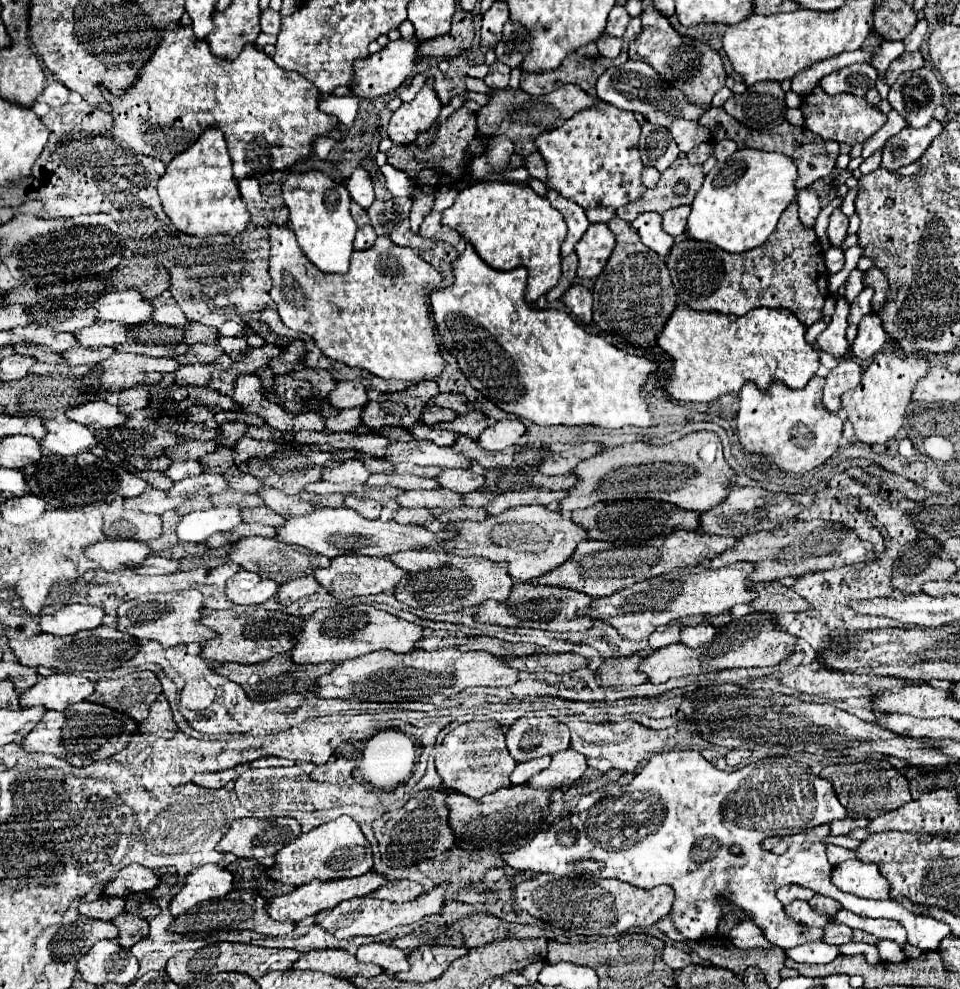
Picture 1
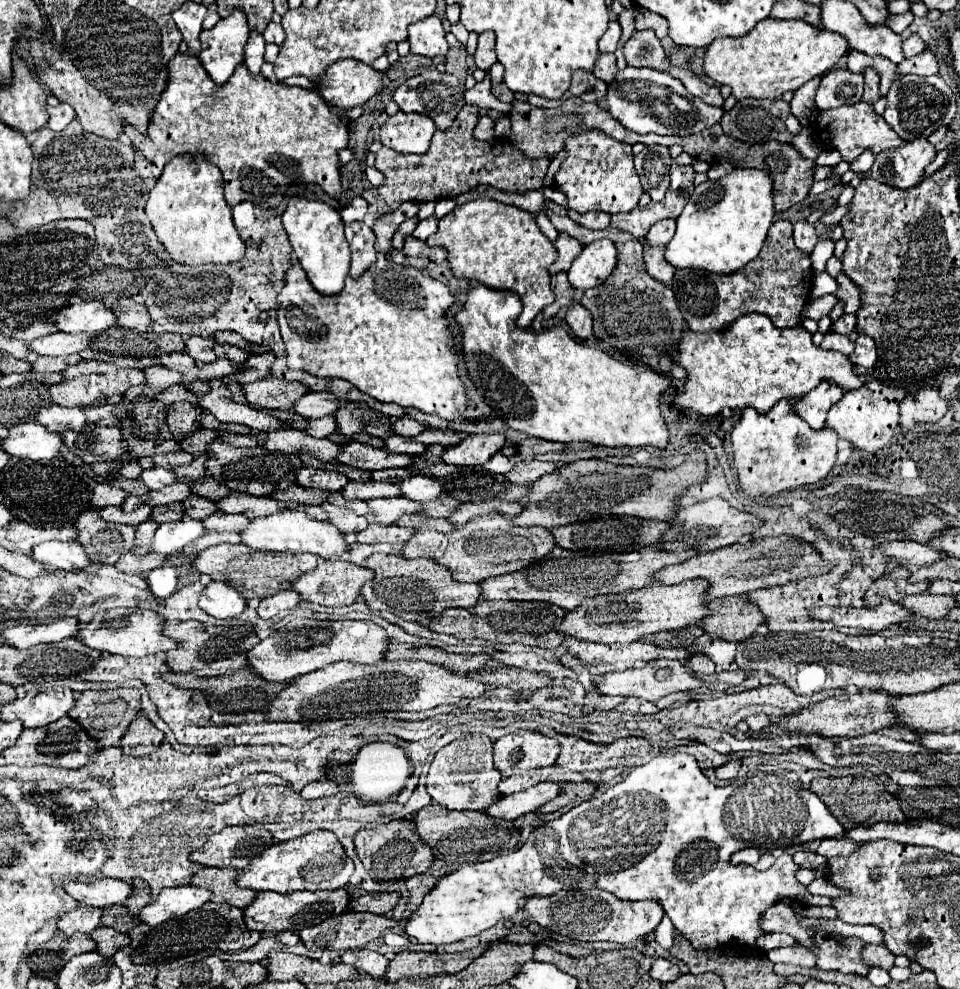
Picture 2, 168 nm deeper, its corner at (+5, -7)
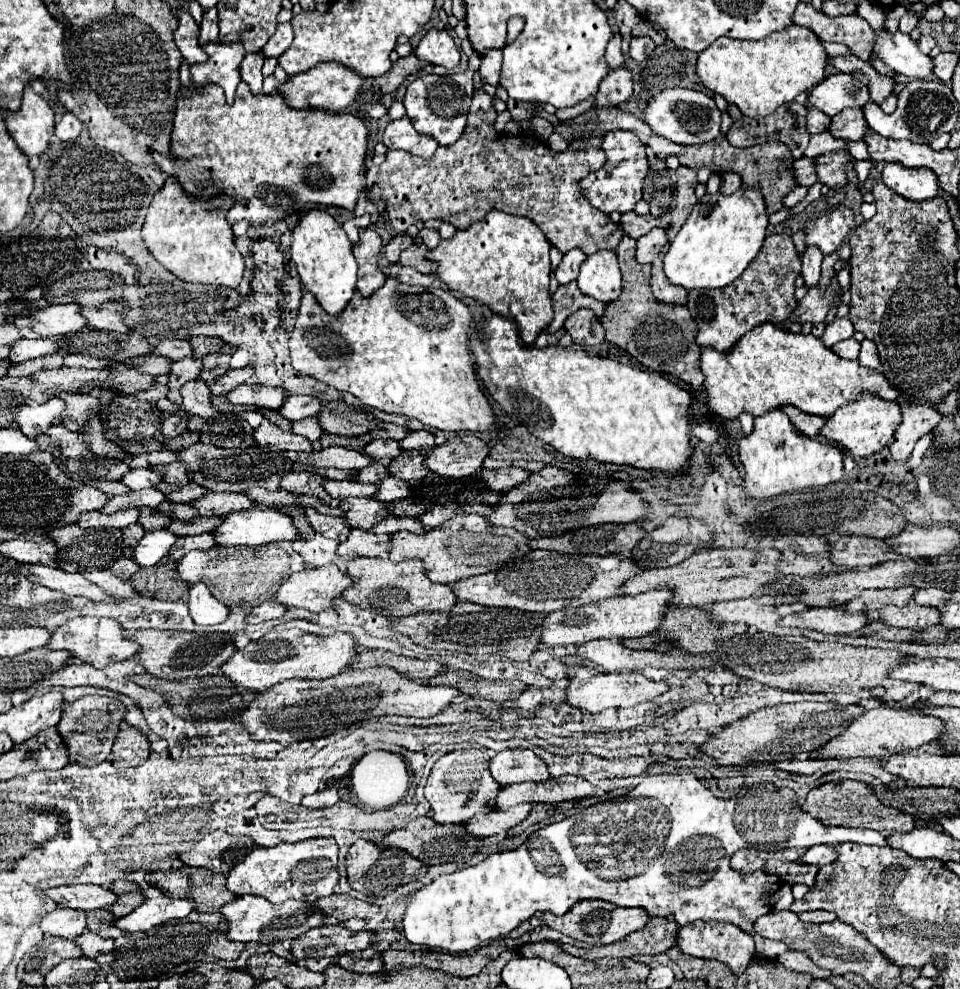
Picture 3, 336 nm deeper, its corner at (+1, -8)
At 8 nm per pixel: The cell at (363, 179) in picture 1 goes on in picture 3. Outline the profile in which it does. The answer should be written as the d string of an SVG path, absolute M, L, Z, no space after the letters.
M354 217L354 219L350 219L350 221L344 223L344 231L348 233L348 237L350 237L352 243L358 241L358 231L360 231L362 225L364 225L364 221L360 217Z

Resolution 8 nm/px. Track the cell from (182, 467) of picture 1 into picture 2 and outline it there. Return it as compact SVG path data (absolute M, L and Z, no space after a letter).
M154 468L154 470L142 470L140 480L146 484L148 490L160 490L172 482L176 482L176 476L172 470L166 468Z

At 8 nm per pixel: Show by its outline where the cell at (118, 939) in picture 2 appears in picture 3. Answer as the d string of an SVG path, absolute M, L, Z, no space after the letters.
M86 931L86 933L82 933L80 937L76 937L76 943L82 947L84 957L90 957L90 959L96 959L100 953L110 953L110 951L116 949L114 939L98 937L98 935L92 933L92 931Z

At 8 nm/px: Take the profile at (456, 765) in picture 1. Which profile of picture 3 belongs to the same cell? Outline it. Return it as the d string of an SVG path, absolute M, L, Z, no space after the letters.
M482 745L450 751L434 763L424 787L424 795L432 805L432 817L436 823L466 823L476 813L490 813L496 809L496 795L500 785L490 775L488 765L488 749Z

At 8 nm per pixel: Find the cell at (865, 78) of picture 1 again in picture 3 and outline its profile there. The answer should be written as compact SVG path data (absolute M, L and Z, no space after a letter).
M846 73L828 75L808 95L808 103L824 111L828 117L834 117L846 107L864 107L868 101L868 87Z

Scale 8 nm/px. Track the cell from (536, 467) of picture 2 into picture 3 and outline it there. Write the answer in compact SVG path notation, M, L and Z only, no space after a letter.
M500 467L496 471L486 471L482 469L482 481L486 483L488 489L498 491L498 493L506 493L510 491L514 485L520 485L524 479L530 477L530 471L520 469L520 467Z

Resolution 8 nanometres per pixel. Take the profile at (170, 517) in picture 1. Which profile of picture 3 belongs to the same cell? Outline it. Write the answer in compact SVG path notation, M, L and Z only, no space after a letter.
M136 523L132 527L126 527L124 529L124 545L138 545L138 541L142 539L146 531L142 531L142 527Z

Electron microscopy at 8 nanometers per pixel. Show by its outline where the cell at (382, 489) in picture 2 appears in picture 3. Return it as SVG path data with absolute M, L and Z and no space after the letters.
M324 481L324 489L332 495L334 501L342 501L346 497L374 497L378 485L364 485L360 481Z

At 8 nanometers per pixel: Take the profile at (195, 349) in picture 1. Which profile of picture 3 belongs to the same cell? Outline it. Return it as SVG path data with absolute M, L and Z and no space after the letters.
M142 355L142 357L136 357L130 361L138 371L142 373L148 373L148 375L166 375L170 371L170 365L172 361L166 361L166 357L152 357L152 355Z

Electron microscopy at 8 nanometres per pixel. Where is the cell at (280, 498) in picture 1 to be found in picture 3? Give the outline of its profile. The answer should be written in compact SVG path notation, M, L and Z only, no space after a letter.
M208 491L204 497L194 501L192 505L198 509L198 513L202 517L208 517L208 515L224 517L226 513L252 509L256 505L256 501L248 499L244 493L214 493L214 491Z

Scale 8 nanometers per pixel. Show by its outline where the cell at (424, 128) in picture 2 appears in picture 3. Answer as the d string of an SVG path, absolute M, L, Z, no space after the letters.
M408 117L390 121L386 125L384 145L388 149L402 149L402 151L408 151L408 153L418 155L418 157L424 157L424 159L430 159L434 155L436 147L438 147L438 143L434 141L434 137L420 135L410 125L410 119Z

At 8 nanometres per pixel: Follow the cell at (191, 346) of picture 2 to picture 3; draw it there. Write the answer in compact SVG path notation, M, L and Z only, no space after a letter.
M164 339L152 349L152 353L164 355L172 361L178 361L178 359L184 359L184 357L192 357L192 345L190 345L188 339Z

